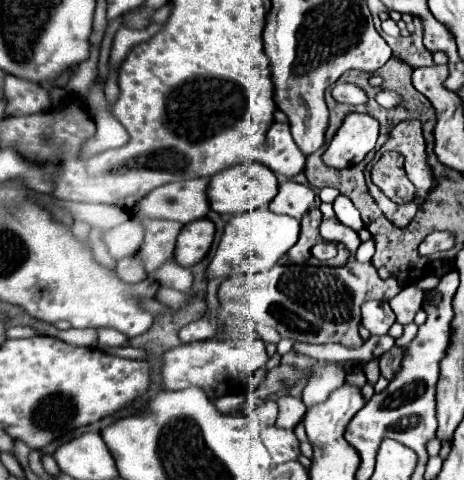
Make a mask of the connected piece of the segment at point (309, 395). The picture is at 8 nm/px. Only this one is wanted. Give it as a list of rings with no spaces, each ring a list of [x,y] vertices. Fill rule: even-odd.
[[[336,364],[320,368],[316,372],[316,376],[312,376],[304,388],[302,400],[306,404],[306,410],[310,406],[324,402],[340,386],[340,382],[344,382],[344,372],[340,372],[340,368]]]

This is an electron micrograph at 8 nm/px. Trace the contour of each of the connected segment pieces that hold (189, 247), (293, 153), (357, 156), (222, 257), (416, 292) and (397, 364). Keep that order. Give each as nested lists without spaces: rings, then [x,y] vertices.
[[[200,218],[200,220],[192,220],[184,224],[176,240],[174,260],[186,268],[200,262],[208,254],[212,240],[214,240],[212,220]]]
[[[278,122],[272,124],[272,128],[268,130],[264,144],[258,148],[256,160],[276,172],[276,178],[280,182],[294,178],[298,172],[304,170],[306,164],[306,156],[292,140],[290,126]]]
[[[348,114],[322,160],[332,168],[348,168],[366,158],[378,140],[378,120],[366,114]]]
[[[256,208],[246,214],[232,216],[224,228],[216,254],[206,268],[206,278],[208,280],[230,278],[270,270],[298,242],[298,234],[300,234],[298,220],[284,214],[274,214],[268,208]]]
[[[404,286],[396,298],[390,300],[394,314],[400,324],[410,324],[416,312],[422,308],[422,290],[418,286]]]
[[[394,346],[392,350],[388,350],[388,352],[384,352],[380,356],[380,374],[386,380],[392,380],[400,372],[404,354],[406,354],[406,348],[404,346]]]

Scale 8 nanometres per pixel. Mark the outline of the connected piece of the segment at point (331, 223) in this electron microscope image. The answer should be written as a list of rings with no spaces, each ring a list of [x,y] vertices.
[[[324,220],[319,231],[325,241],[344,244],[350,250],[350,254],[356,254],[358,246],[361,244],[360,236],[338,220]]]

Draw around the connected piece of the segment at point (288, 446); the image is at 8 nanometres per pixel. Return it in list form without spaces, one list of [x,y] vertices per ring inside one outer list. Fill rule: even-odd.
[[[264,426],[260,438],[274,462],[288,462],[300,456],[298,438],[294,436],[292,430],[284,430],[278,426]]]

